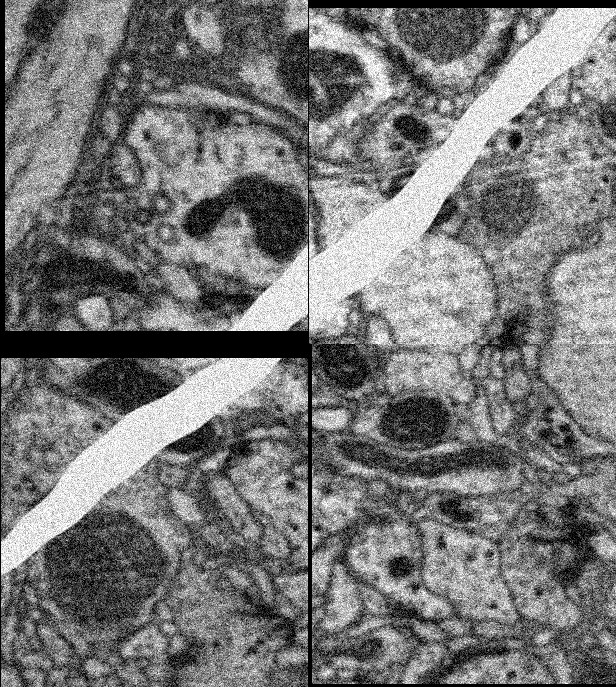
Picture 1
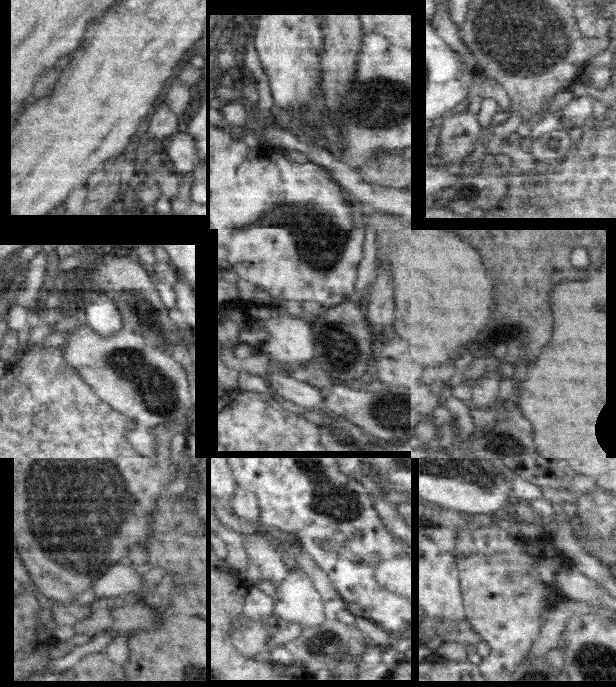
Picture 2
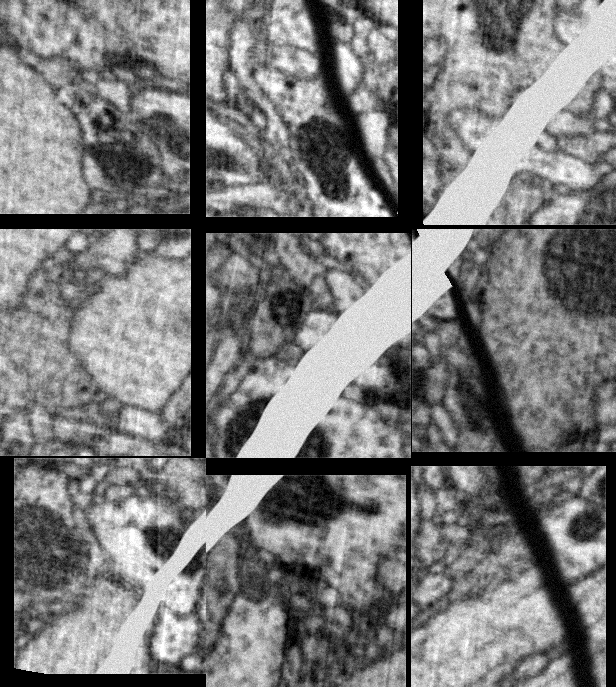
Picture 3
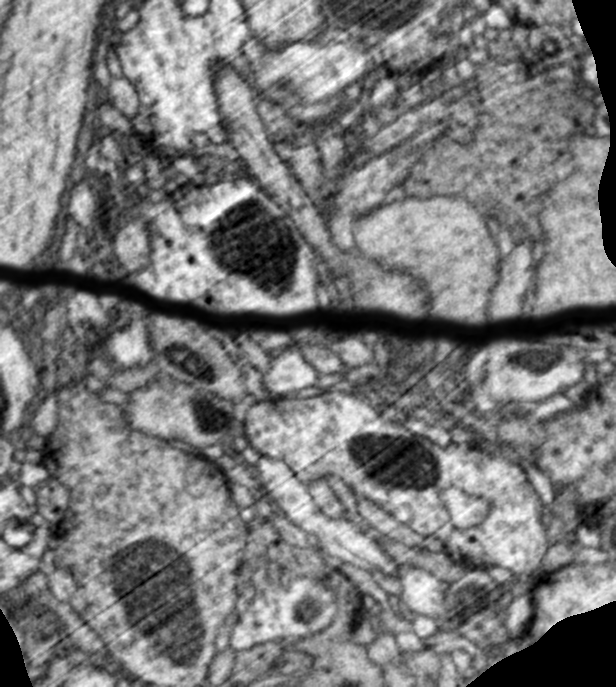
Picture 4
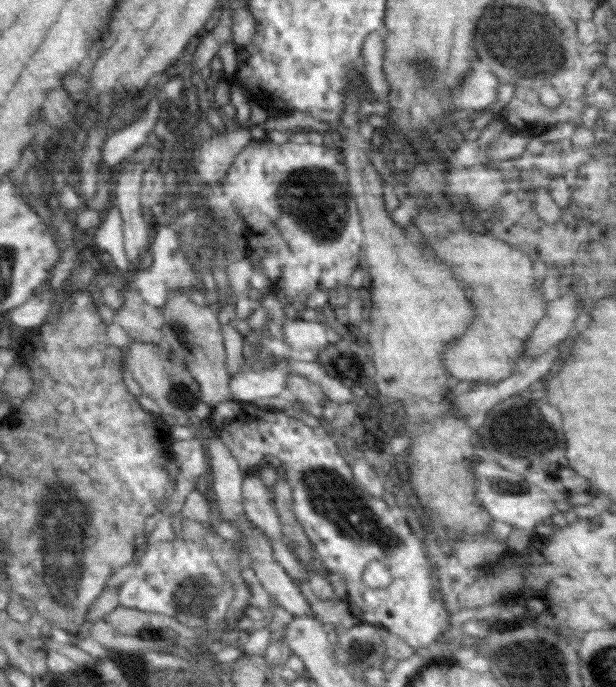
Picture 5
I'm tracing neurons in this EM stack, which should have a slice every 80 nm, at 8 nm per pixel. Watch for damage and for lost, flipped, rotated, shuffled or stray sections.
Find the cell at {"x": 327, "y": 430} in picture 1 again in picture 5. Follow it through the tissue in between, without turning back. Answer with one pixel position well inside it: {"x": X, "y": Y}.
{"x": 248, "y": 385}

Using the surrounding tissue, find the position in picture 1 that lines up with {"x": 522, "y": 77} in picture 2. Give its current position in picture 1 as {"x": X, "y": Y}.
{"x": 455, "y": 58}

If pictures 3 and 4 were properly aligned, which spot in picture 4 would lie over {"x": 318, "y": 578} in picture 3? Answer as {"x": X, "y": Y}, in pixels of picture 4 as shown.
{"x": 167, "y": 194}

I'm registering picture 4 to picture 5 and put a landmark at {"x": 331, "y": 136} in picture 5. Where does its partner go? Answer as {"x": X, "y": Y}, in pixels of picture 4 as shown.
{"x": 243, "y": 164}

